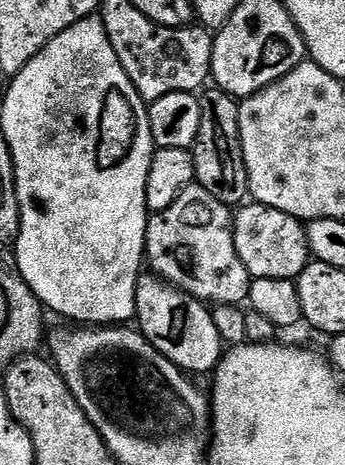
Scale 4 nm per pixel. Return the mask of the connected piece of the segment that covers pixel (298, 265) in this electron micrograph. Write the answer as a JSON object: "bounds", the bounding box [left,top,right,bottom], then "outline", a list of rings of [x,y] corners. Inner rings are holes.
{"bounds":[233,203,312,281],"outline":[[[246,203],[233,214],[236,251],[251,278],[294,281],[312,260],[306,225],[276,207]]]}

